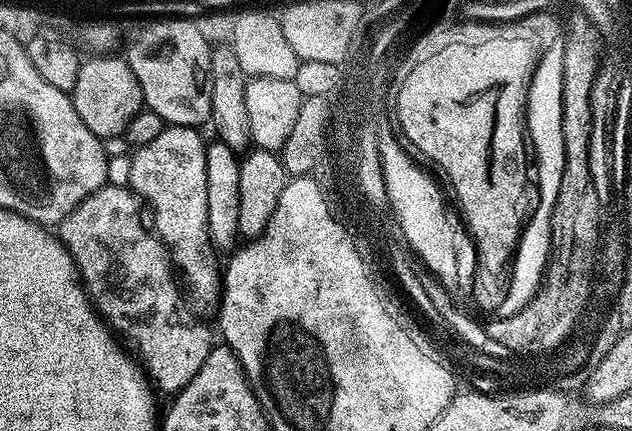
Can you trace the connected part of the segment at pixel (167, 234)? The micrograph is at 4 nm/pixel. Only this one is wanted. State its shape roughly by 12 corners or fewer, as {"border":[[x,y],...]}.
{"border":[[167,125],[126,180],[195,305],[221,297],[207,145]]}

